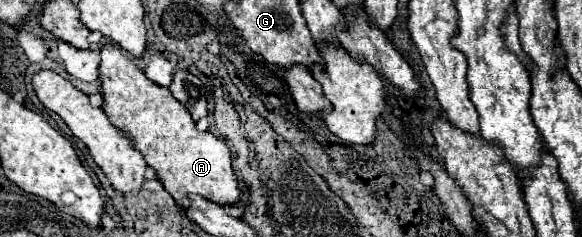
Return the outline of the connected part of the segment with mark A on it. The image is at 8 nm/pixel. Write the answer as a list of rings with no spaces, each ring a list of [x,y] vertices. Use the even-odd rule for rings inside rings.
[[[114,44],[102,48],[100,78],[106,116],[118,130],[132,138],[134,148],[140,150],[146,164],[158,172],[160,182],[182,210],[190,208],[190,194],[200,194],[218,206],[234,206],[242,200],[230,150],[224,140],[210,132],[196,130],[188,110],[180,106],[168,88],[148,80],[124,50]]]

